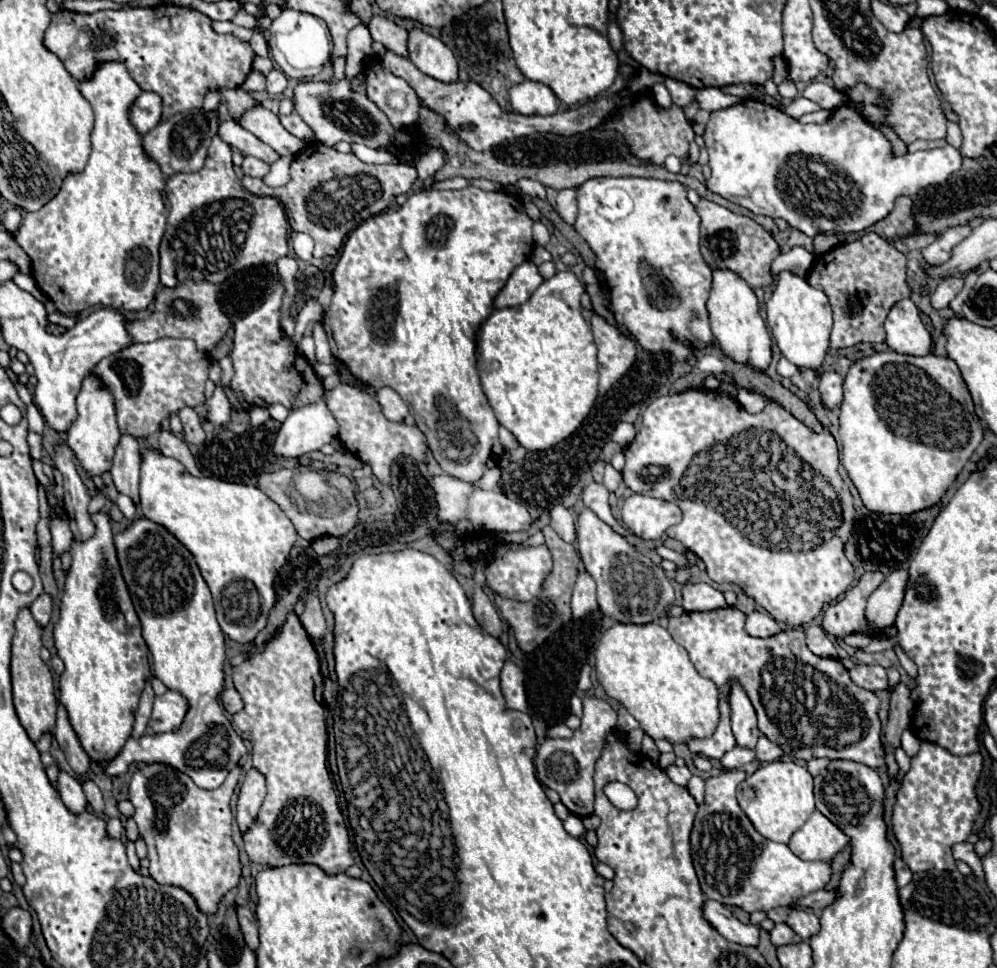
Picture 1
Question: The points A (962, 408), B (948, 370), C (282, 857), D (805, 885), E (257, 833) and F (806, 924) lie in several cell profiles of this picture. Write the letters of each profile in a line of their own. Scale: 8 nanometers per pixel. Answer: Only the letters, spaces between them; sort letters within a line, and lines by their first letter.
A B
C E
D
F

